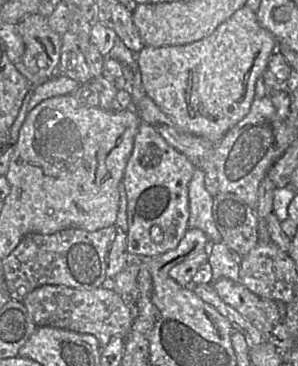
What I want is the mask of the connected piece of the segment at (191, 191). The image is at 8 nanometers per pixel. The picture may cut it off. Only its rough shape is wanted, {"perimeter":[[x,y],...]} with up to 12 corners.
{"perimeter":[[203,171],[188,185],[189,227],[204,231],[212,243],[222,236],[212,215],[214,197]]}

